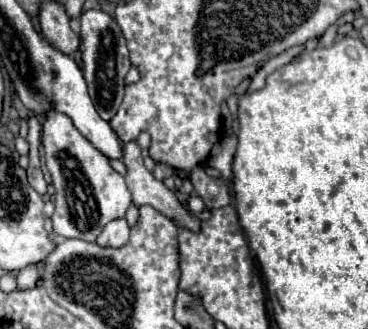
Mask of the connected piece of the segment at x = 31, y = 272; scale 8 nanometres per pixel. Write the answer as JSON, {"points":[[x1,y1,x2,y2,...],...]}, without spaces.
{"points":[[26,266,24,270,20,270,16,274,18,290,30,290,30,288,34,288,36,280,38,280,38,266]]}

